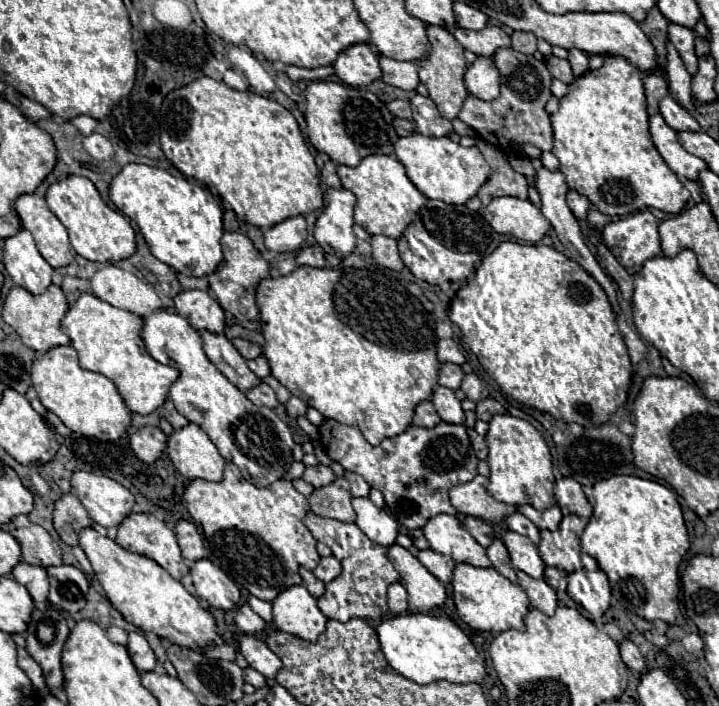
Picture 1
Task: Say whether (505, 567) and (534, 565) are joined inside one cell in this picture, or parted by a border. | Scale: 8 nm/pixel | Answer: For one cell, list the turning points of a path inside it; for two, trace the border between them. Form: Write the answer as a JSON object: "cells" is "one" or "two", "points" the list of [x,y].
{"cells":"two","points":[[500,536],[504,541],[505,547],[507,547],[508,549],[511,561],[513,562],[513,567],[516,570]]}

